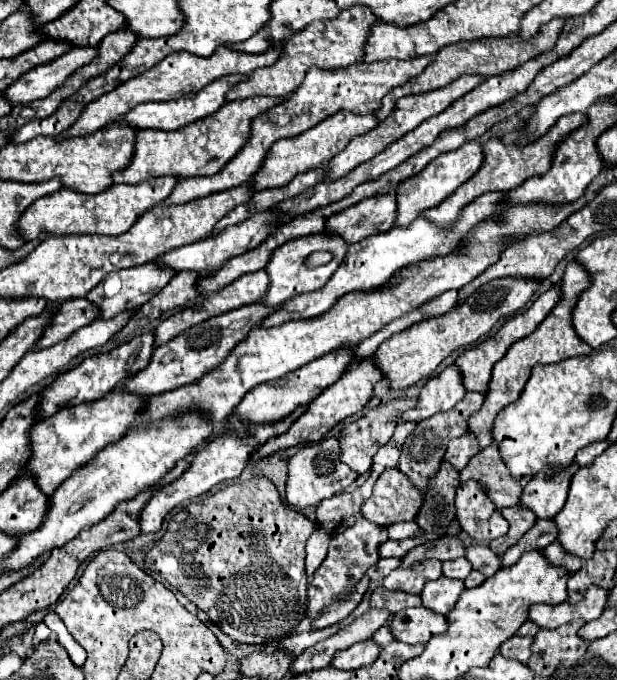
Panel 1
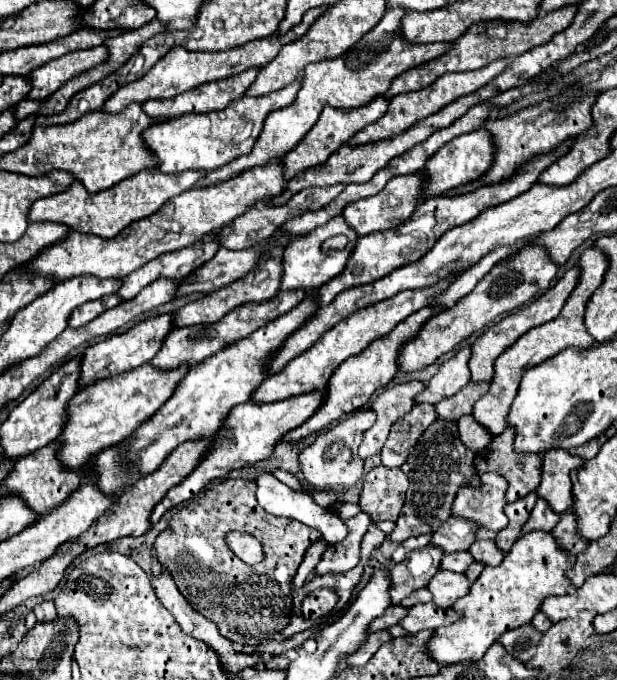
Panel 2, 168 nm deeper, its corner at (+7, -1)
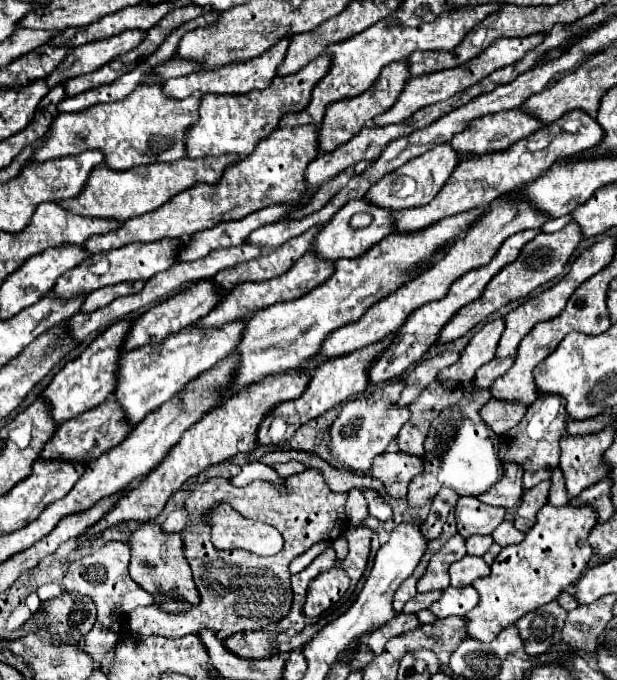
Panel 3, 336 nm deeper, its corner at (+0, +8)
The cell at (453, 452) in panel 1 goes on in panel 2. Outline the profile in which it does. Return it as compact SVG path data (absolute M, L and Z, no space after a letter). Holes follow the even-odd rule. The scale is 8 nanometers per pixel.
M471 416L459 418L457 424L459 424L461 442L463 442L467 448L475 450L475 452L483 450L483 446L487 446L487 442L491 442L491 440L495 438L495 436L487 434L485 426L479 426L479 422L475 422L475 418L471 418Z

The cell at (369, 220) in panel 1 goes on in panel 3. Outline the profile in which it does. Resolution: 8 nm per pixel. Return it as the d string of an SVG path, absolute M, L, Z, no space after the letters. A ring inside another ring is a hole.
M442 143L442 145L426 151L424 155L408 161L406 165L398 167L394 173L382 177L382 181L374 183L372 189L366 193L366 199L372 205L384 207L384 209L392 209L392 211L422 207L422 205L430 203L438 195L438 191L448 181L448 177L452 175L456 165L458 165L458 155L450 147L450 143Z

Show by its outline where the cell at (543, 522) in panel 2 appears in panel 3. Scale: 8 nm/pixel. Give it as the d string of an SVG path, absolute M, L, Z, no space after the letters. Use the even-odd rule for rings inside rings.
M558 469L552 473L550 483L552 485L550 485L550 495L548 495L548 505L554 505L554 507L566 505L568 493L566 493L566 487L564 487L564 481L562 481L562 473L558 473Z

